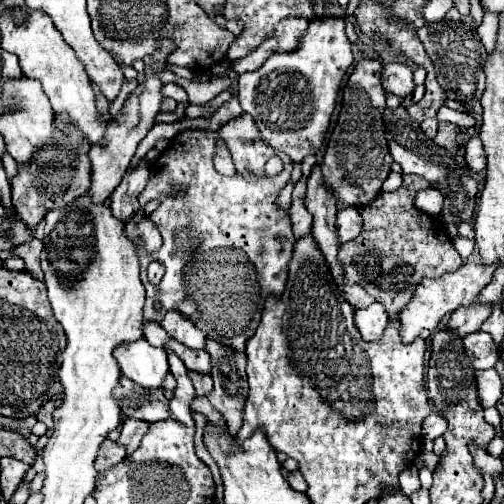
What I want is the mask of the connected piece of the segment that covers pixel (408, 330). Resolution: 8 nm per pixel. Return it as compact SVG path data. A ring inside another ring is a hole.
M468 262L460 270L444 274L444 276L440 276L436 280L424 278L416 286L416 292L412 294L412 300L404 306L404 310L398 316L398 320L400 320L400 328L398 328L400 330L400 340L404 344L410 344L418 336L426 340L436 330L436 326L440 324L440 320L446 314L452 314L460 306L468 306L468 304L472 304L476 300L476 296L482 292L482 288L490 284L490 280L494 276L494 270L496 270L496 264L482 266L482 264Z

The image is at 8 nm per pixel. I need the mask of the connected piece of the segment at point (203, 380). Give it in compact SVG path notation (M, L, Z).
M190 372L190 380L192 380L198 396L206 396L206 394L212 390L212 376L210 376L210 374Z

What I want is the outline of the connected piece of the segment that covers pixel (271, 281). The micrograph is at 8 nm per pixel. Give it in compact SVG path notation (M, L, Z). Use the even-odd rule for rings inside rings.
M242 114L218 132L184 130L176 134L170 140L170 146L150 162L150 172L148 186L138 198L140 204L162 198L164 190L174 184L186 186L188 192L176 198L162 198L162 204L152 214L138 212L126 222L126 234L136 240L136 226L146 216L160 230L164 240L162 248L154 254L144 252L140 246L140 276L146 288L144 322L160 322L168 310L180 310L216 342L242 352L260 324L266 296L280 296L286 286L294 234L288 212L278 208L278 196L290 180L292 160L282 152L268 148L268 144L260 140L252 116ZM216 138L222 138L232 152L236 166L234 176L222 176L214 170L212 156ZM272 156L282 158L284 170L274 178L268 178L264 176L264 164ZM154 258L166 266L160 290L156 290L146 278L146 266ZM156 302L160 302L160 310L154 308Z

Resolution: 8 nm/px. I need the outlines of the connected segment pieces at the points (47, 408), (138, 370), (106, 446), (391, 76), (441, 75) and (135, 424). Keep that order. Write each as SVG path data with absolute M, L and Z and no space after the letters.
M48 400L42 408L40 408L40 412L36 414L36 418L40 420L40 422L44 422L48 428L54 428L54 422L52 422L52 410L54 410L54 400Z
M140 338L132 344L120 344L114 350L120 370L126 378L134 380L144 388L162 388L162 380L168 374L166 350L148 344Z
M104 440L100 446L100 452L98 452L98 458L96 458L96 470L104 472L104 470L116 466L118 462L122 462L124 458L126 458L126 452L118 442Z
M386 64L384 74L382 74L382 86L386 94L396 94L396 96L408 96L414 90L412 82L412 68L408 64Z
M440 20L440 22L428 22L424 28L418 30L420 42L424 44L424 50L428 58L434 64L436 80L446 90L448 98L480 98L484 92L484 64L486 64L486 52L484 44L476 32L476 24L472 20Z
M124 418L124 420L122 420L122 430L120 430L118 442L126 448L128 454L132 454L132 452L140 446L140 440L142 440L142 436L146 434L148 426L150 426L148 422L134 420L134 418Z

